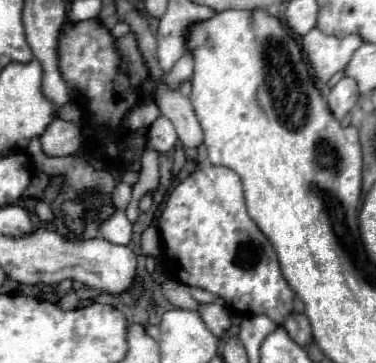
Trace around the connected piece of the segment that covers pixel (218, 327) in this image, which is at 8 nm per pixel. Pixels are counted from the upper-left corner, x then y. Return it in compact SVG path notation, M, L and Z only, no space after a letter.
M210 303L210 305L200 305L198 309L200 317L206 321L206 327L216 335L216 337L222 337L230 327L230 313L224 305L218 305L218 303Z

